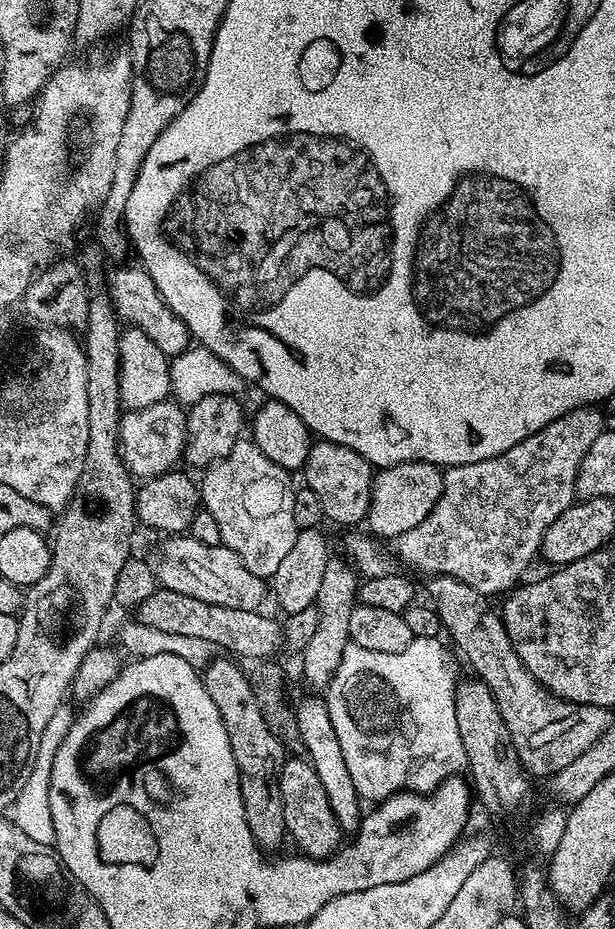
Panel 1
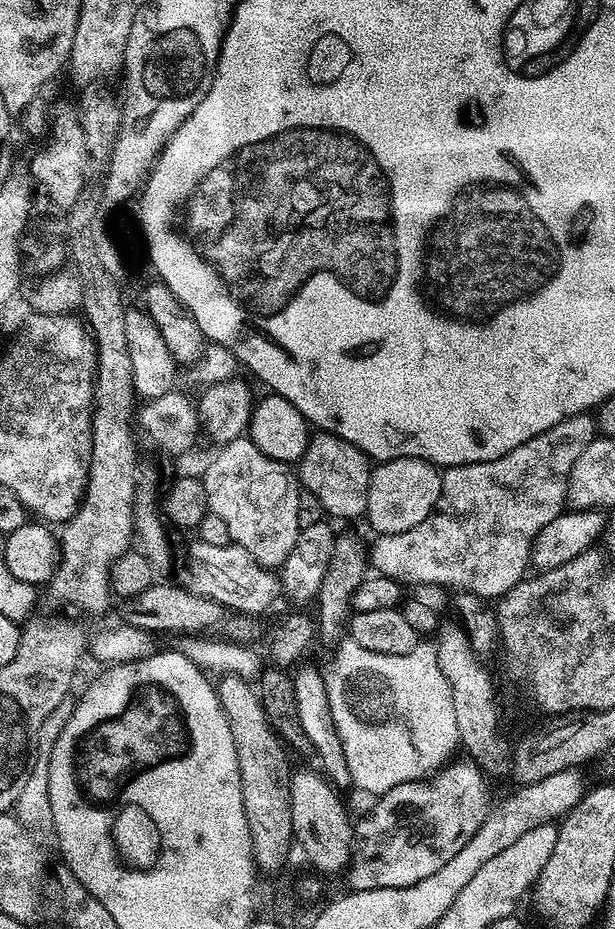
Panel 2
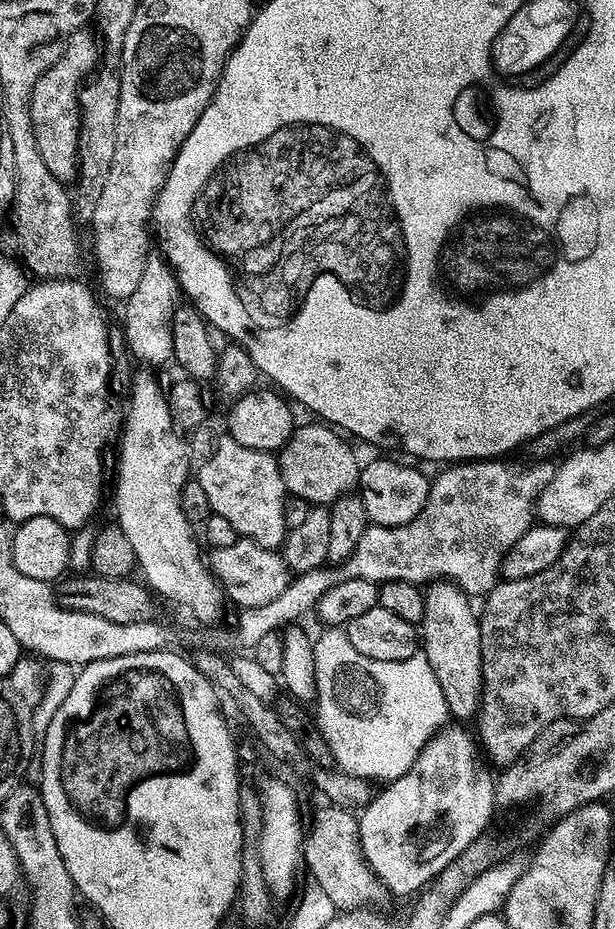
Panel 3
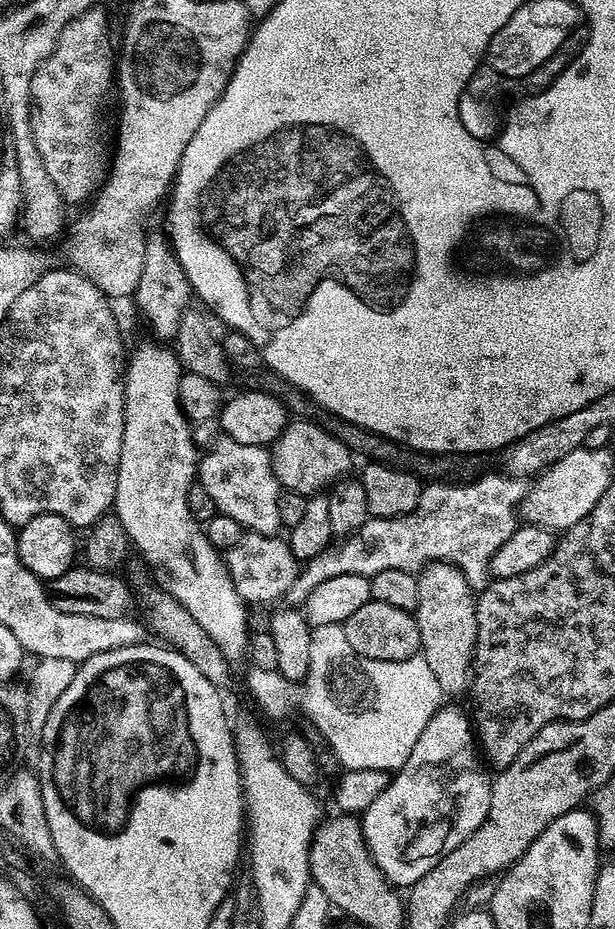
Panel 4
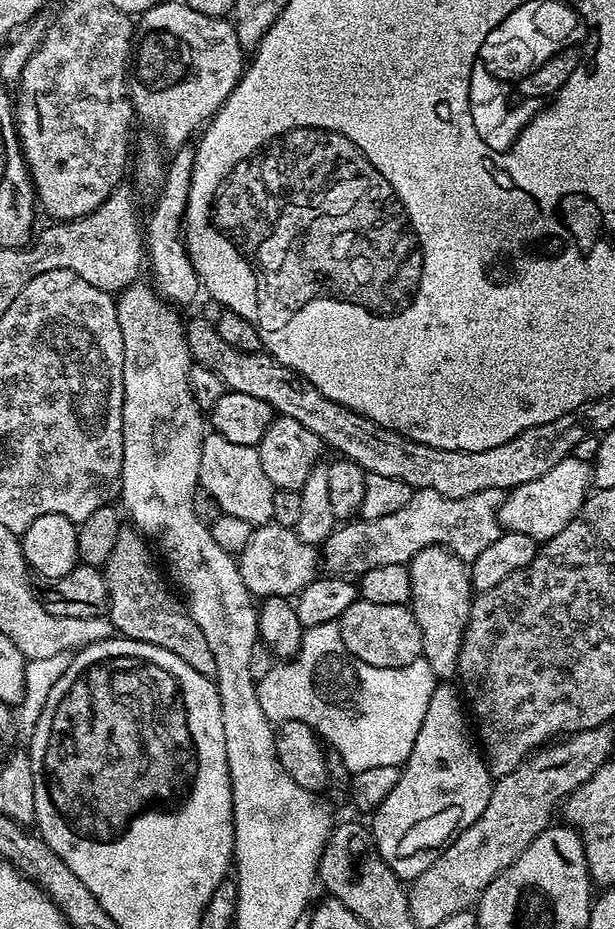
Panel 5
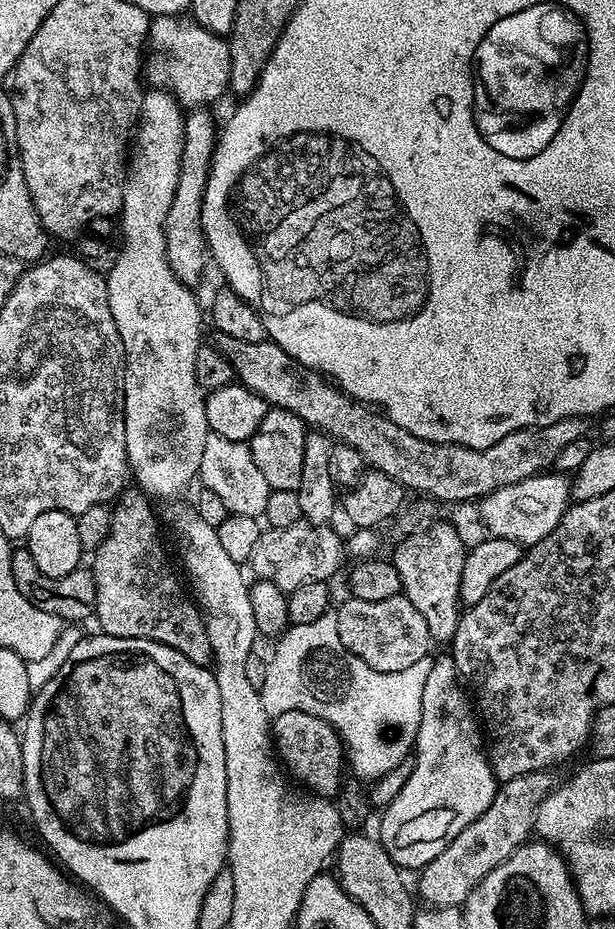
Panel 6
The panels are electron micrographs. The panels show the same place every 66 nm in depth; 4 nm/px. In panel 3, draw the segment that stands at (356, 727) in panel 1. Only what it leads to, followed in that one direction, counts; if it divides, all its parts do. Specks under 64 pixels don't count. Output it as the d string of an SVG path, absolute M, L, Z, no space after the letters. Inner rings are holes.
M328 626L323 631L314 640L315 723L334 754L335 767L341 772L349 772L352 776L361 776L369 782L394 781L406 774L410 766L414 766L421 750L449 723L446 698L442 698L442 686L438 686L438 678L434 678L434 670L423 651L418 650L410 658L398 662L378 662L354 650L343 627Z

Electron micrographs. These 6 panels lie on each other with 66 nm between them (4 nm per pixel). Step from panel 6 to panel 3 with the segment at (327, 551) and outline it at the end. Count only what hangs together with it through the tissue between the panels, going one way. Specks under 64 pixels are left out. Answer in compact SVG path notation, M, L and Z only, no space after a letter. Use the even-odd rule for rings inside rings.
M238 538L234 546L213 548L207 553L206 564L217 584L224 589L225 597L240 608L266 606L266 602L278 598L286 590L290 573L283 555L279 551L262 548L253 540Z

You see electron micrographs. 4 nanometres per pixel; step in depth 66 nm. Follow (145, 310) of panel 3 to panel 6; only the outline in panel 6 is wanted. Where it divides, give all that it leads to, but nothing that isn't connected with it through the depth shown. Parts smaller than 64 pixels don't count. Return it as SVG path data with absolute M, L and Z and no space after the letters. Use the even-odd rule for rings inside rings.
M207 107L197 108L189 111L184 118L184 145L180 155L180 173L178 174L178 188L174 190L174 200L170 202L170 210L166 213L166 258L170 262L170 270L180 281L189 286L196 286L200 280L200 275L204 272L204 267L210 264L210 253L208 243L204 240L202 230L202 198L206 194L206 182L208 181L208 171L212 165L212 155L218 143L218 120L211 116Z

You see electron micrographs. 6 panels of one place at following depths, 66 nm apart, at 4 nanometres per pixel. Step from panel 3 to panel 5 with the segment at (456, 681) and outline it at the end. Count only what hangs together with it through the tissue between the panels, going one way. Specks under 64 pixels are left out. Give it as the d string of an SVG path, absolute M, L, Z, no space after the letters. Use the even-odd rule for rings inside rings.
M439 546L418 550L407 566L412 595L410 607L418 622L418 630L422 630L422 658L430 662L430 670L437 678L455 677L462 638L474 599L469 569L465 561L459 560L448 548Z

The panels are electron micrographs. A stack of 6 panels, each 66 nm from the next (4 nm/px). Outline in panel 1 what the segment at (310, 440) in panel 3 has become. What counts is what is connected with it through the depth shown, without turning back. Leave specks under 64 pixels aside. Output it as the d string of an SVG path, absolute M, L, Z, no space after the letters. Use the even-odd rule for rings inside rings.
M317 439L306 458L302 475L304 475L303 483L310 490L314 490L314 494L318 494L318 498L322 501L322 510L329 521L333 520L336 524L352 524L348 526L356 526L359 525L356 524L359 520L361 523L367 517L370 498L372 497L374 468L373 465L363 460L354 450L350 450L346 446L335 444L329 440Z

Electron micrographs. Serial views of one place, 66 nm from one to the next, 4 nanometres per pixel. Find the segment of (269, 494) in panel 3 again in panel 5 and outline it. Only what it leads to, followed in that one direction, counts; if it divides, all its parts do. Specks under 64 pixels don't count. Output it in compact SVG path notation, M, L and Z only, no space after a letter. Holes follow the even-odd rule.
M215 430L209 431L202 442L202 462L200 463L199 487L204 488L218 502L221 513L234 518L242 518L242 522L250 522L253 526L269 523L274 514L274 494L270 478L266 478L266 470L262 470L260 449L256 446L238 446L238 442L230 442L230 438L222 438Z

